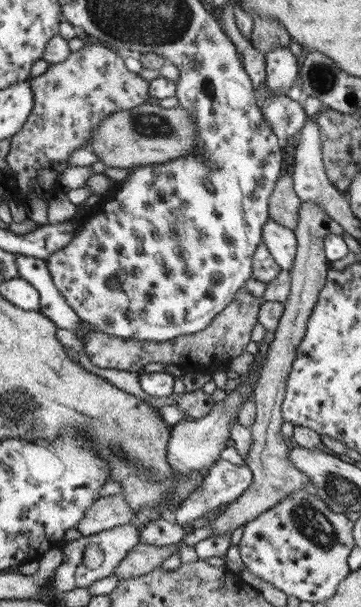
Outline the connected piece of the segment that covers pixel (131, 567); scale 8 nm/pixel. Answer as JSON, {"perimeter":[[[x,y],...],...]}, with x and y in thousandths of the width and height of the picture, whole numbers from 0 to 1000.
{"perimeter":[[[388,895],[366,904],[366,909],[355,909],[355,916],[316,936],[316,946],[305,951],[349,956],[427,942],[465,918],[488,913],[501,913],[488,896],[427,901],[427,898]]]}

